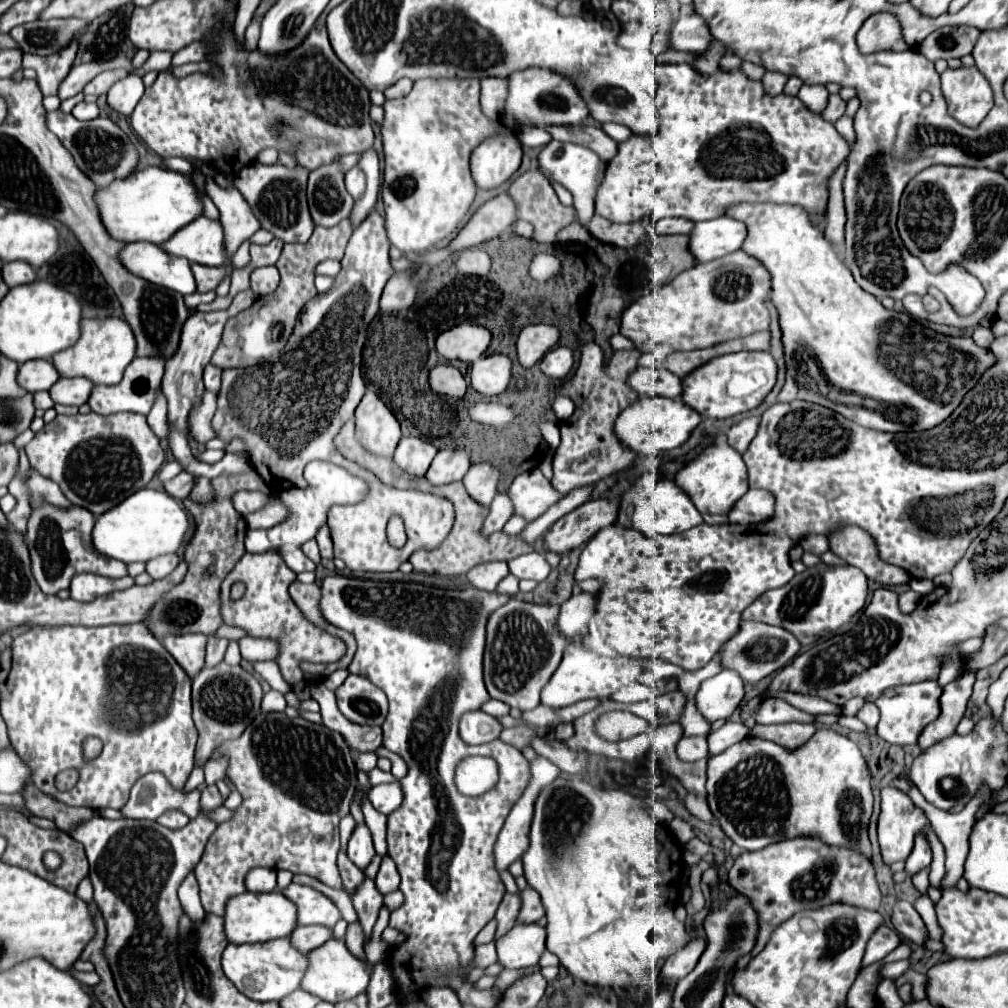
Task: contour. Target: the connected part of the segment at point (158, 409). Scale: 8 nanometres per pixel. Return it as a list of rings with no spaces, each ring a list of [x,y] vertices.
[[[160,393],[158,401],[154,403],[152,411],[148,413],[148,425],[150,429],[160,437],[160,441],[168,439],[168,423],[166,423],[166,399]]]

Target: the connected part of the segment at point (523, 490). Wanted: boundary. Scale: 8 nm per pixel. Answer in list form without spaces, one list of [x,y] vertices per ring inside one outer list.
[[[540,469],[518,475],[510,485],[508,495],[514,503],[514,513],[526,519],[540,517],[550,505],[556,505],[556,501],[564,497],[564,493],[558,493],[552,483],[544,479]]]

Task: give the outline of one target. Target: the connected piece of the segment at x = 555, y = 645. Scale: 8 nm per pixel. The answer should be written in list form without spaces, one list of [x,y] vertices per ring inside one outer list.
[[[514,597],[490,613],[486,623],[484,683],[492,699],[508,703],[520,711],[530,711],[540,703],[540,691],[554,675],[568,647],[558,629],[556,605],[530,605]]]

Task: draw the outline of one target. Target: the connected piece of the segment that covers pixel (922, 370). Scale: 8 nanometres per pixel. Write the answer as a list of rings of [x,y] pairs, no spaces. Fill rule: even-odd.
[[[740,203],[732,205],[728,213],[730,217],[744,221],[748,227],[748,237],[742,249],[748,255],[758,257],[772,273],[770,299],[780,313],[788,367],[786,385],[782,387],[778,401],[804,399],[820,403],[844,415],[846,419],[876,431],[924,431],[942,423],[960,405],[964,395],[980,381],[982,373],[990,369],[990,365],[994,365],[994,353],[978,347],[970,337],[948,337],[934,333],[910,319],[908,313],[886,309],[874,295],[858,287],[850,269],[834,251],[832,243],[810,223],[810,217],[802,207],[778,203]],[[942,345],[948,347],[944,353],[948,355],[948,359],[952,349],[960,355],[960,371],[956,377],[950,375],[952,361],[946,361],[946,357],[942,355]]]

